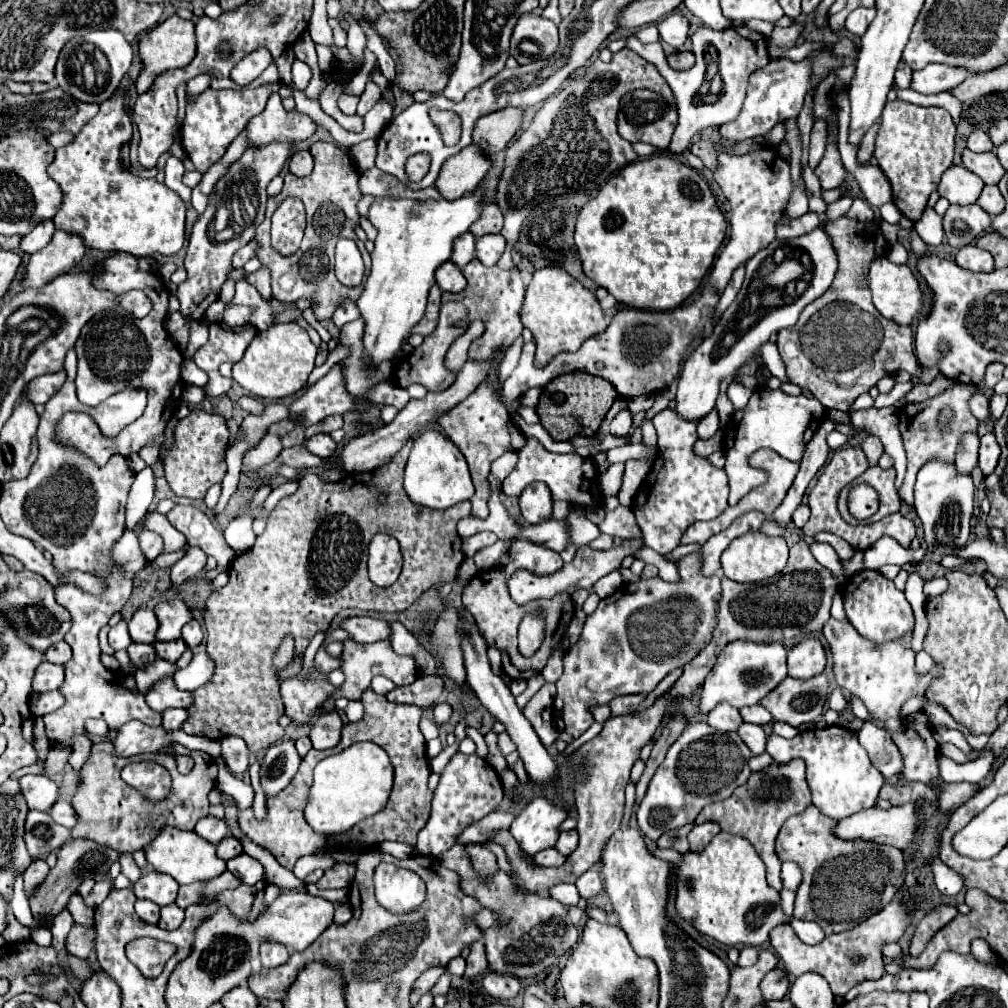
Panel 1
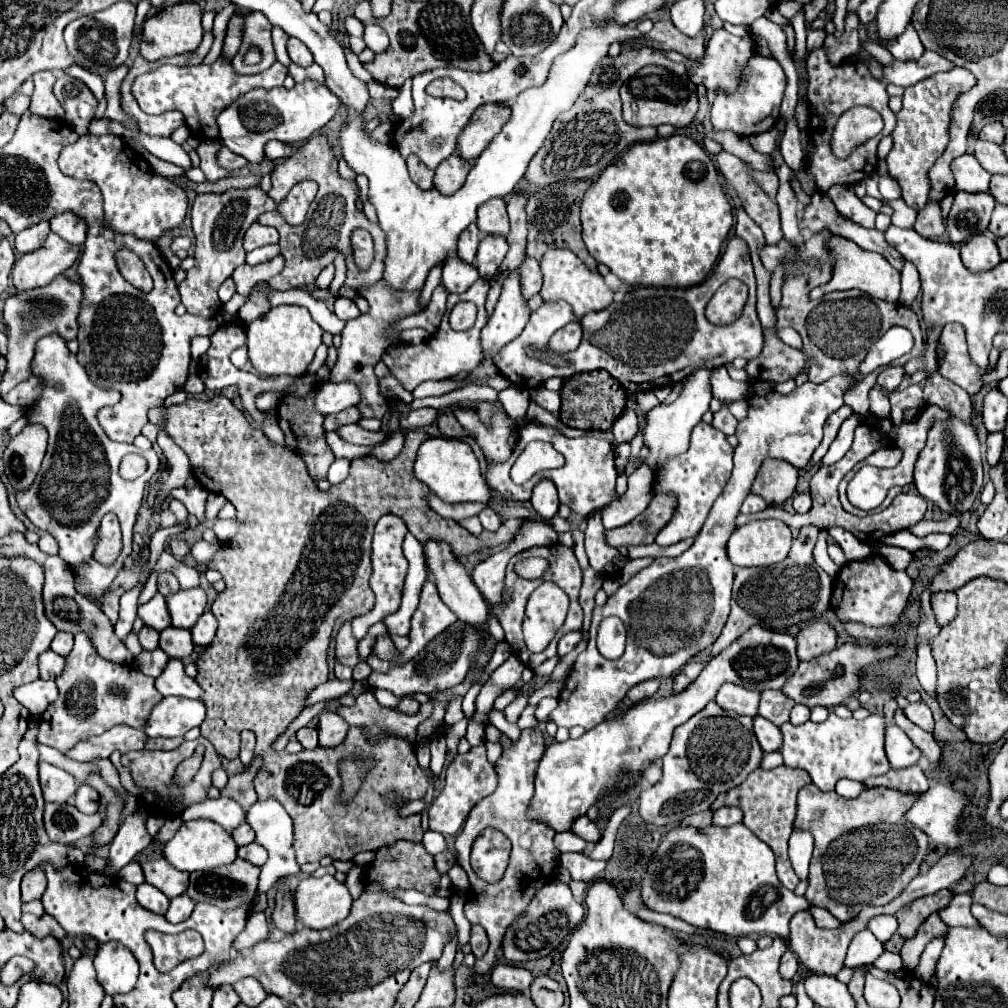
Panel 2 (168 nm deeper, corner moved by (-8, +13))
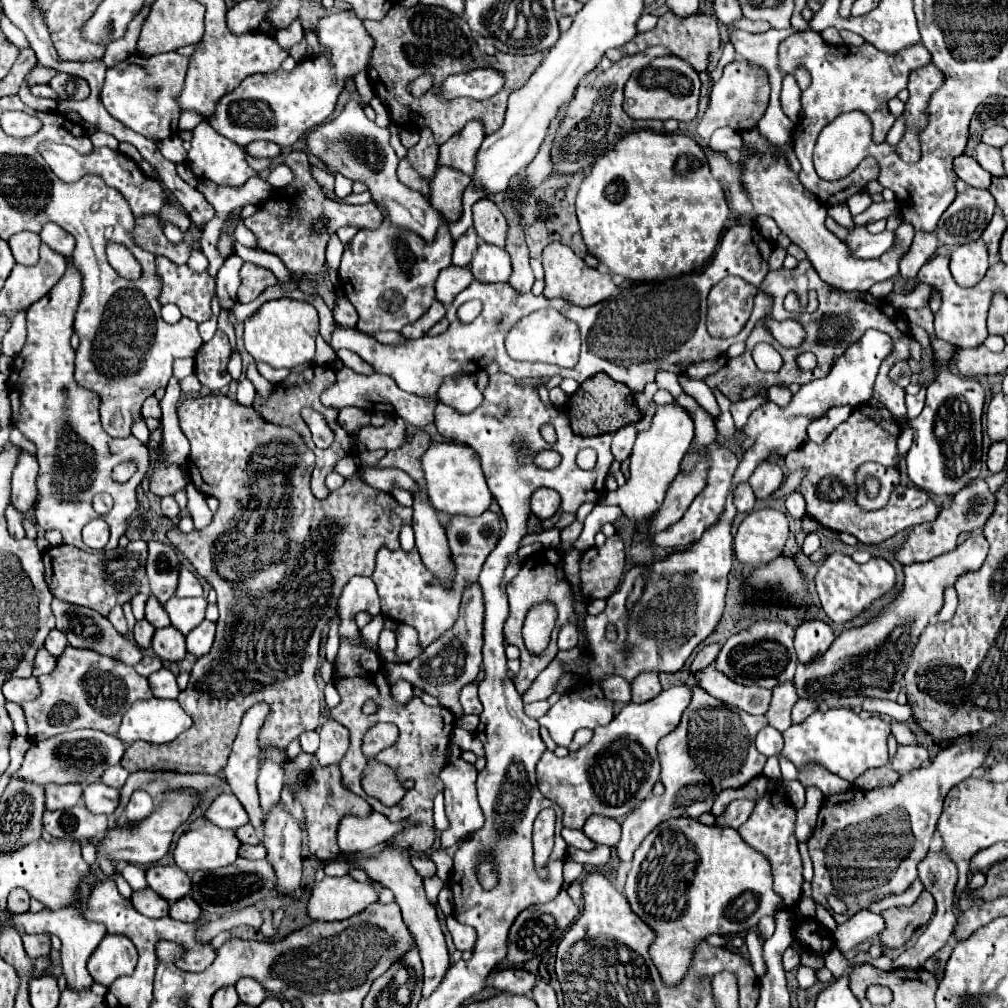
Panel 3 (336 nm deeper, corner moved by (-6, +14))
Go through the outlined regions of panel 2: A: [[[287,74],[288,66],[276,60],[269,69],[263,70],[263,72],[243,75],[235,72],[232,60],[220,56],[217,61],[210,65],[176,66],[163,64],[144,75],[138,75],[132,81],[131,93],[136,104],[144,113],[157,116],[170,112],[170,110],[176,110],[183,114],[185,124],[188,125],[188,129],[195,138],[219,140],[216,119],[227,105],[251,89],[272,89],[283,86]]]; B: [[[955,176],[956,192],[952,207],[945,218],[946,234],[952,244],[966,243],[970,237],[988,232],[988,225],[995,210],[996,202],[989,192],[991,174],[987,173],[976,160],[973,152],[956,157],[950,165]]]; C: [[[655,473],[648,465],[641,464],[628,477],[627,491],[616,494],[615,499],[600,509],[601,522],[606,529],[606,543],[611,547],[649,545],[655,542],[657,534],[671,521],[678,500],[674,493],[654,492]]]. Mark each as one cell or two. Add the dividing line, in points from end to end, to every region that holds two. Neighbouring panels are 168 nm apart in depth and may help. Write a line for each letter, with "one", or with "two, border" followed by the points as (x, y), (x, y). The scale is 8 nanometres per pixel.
A: one
B: two, border (956, 190), (972, 192), (988, 192)
C: two, border (656, 494), (642, 511), (628, 522), (606, 530)

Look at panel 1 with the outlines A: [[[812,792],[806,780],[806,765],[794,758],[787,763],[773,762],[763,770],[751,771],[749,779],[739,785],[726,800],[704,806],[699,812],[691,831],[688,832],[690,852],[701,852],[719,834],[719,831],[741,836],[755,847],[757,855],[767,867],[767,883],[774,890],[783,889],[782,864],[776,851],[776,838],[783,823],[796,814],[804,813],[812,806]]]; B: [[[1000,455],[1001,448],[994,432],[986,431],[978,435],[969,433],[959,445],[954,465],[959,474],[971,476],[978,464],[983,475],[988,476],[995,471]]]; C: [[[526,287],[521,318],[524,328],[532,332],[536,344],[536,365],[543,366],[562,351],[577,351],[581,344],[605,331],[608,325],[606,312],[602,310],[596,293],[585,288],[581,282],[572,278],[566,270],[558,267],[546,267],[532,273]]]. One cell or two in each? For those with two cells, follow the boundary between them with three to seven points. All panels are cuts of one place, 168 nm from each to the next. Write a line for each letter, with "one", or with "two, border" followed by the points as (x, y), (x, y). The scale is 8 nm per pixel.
A: two, border (694, 825), (712, 821), (721, 830)
B: two, border (980, 434), (977, 451), (978, 463)
C: one

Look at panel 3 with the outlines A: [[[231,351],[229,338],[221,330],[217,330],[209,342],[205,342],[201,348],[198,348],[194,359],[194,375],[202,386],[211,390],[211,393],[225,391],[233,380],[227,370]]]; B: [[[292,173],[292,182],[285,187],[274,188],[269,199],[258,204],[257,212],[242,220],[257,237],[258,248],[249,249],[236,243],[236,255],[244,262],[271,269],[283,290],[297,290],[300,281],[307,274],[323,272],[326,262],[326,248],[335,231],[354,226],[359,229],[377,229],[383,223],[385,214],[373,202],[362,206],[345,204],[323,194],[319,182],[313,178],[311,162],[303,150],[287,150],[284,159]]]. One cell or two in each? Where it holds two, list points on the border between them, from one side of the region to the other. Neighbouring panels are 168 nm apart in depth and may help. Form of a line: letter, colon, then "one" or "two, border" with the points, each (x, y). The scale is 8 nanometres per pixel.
A: one
B: two, border (258, 247), (275, 254), (286, 267), (289, 274), (287, 279), (278, 281)

